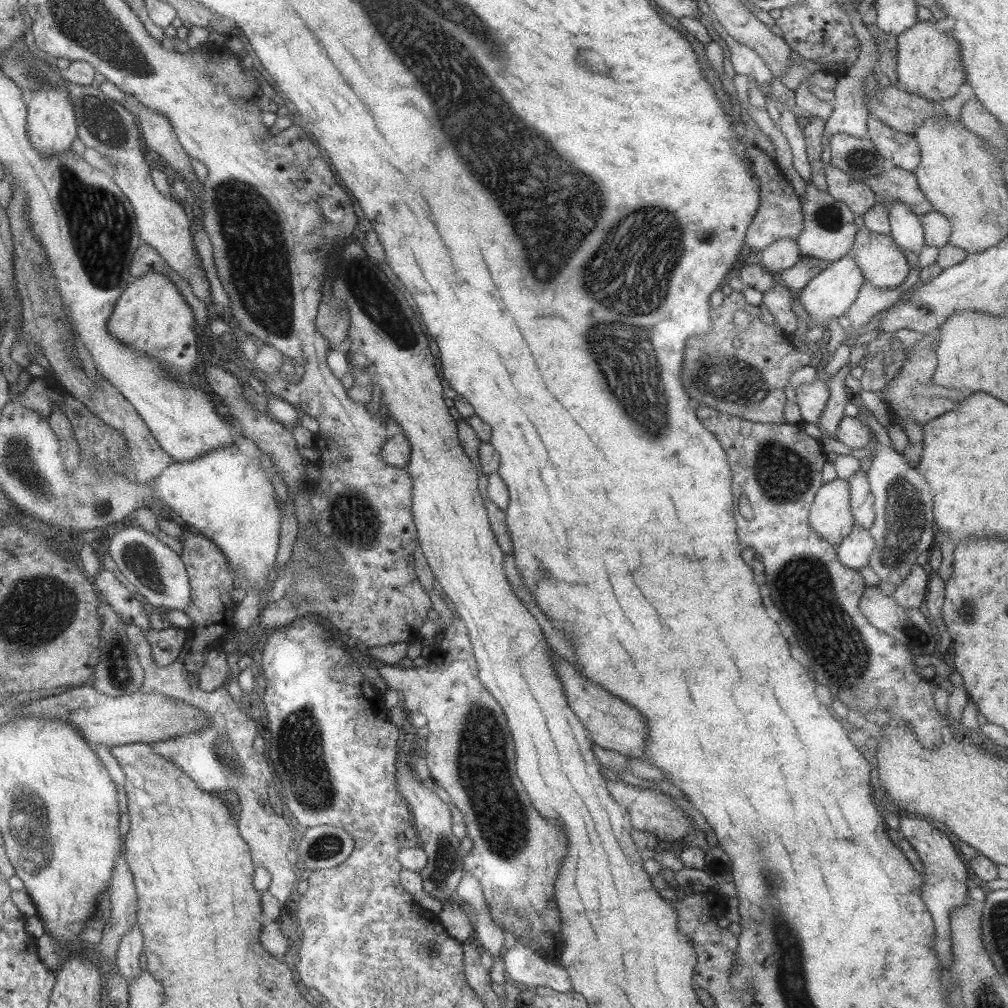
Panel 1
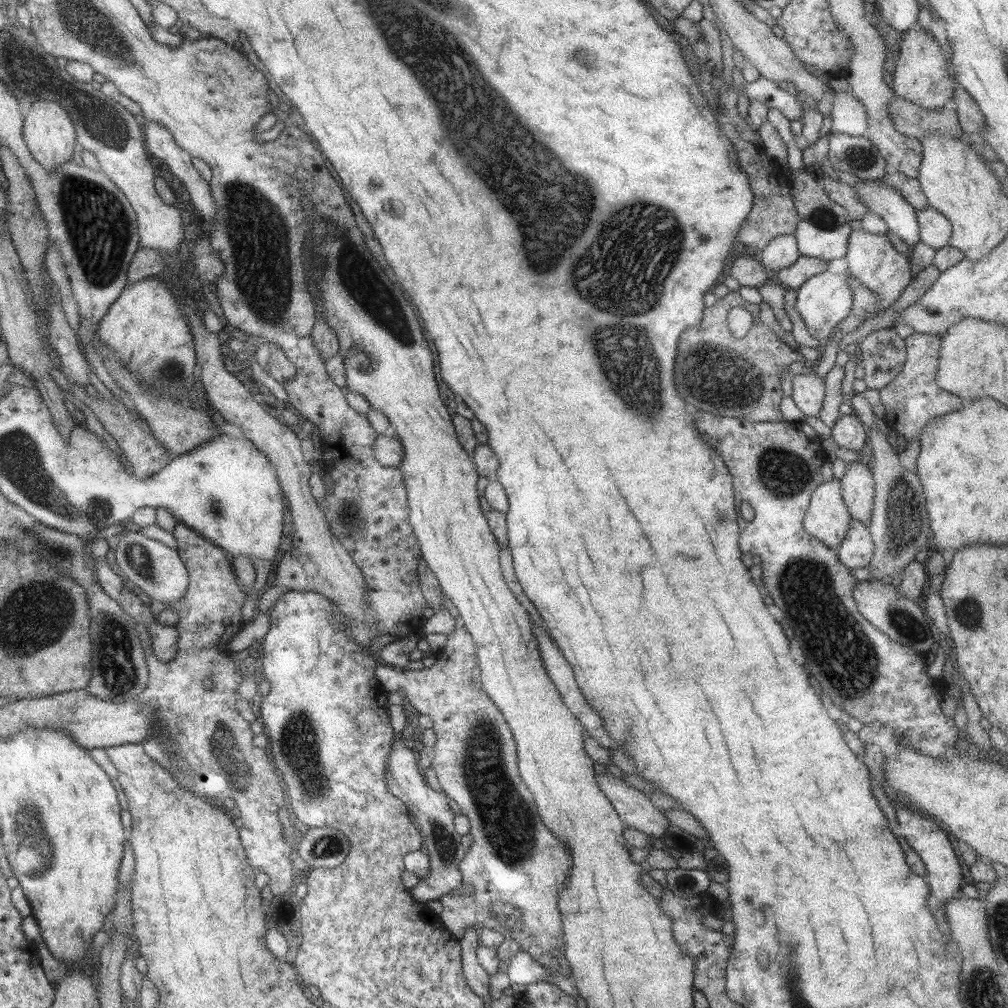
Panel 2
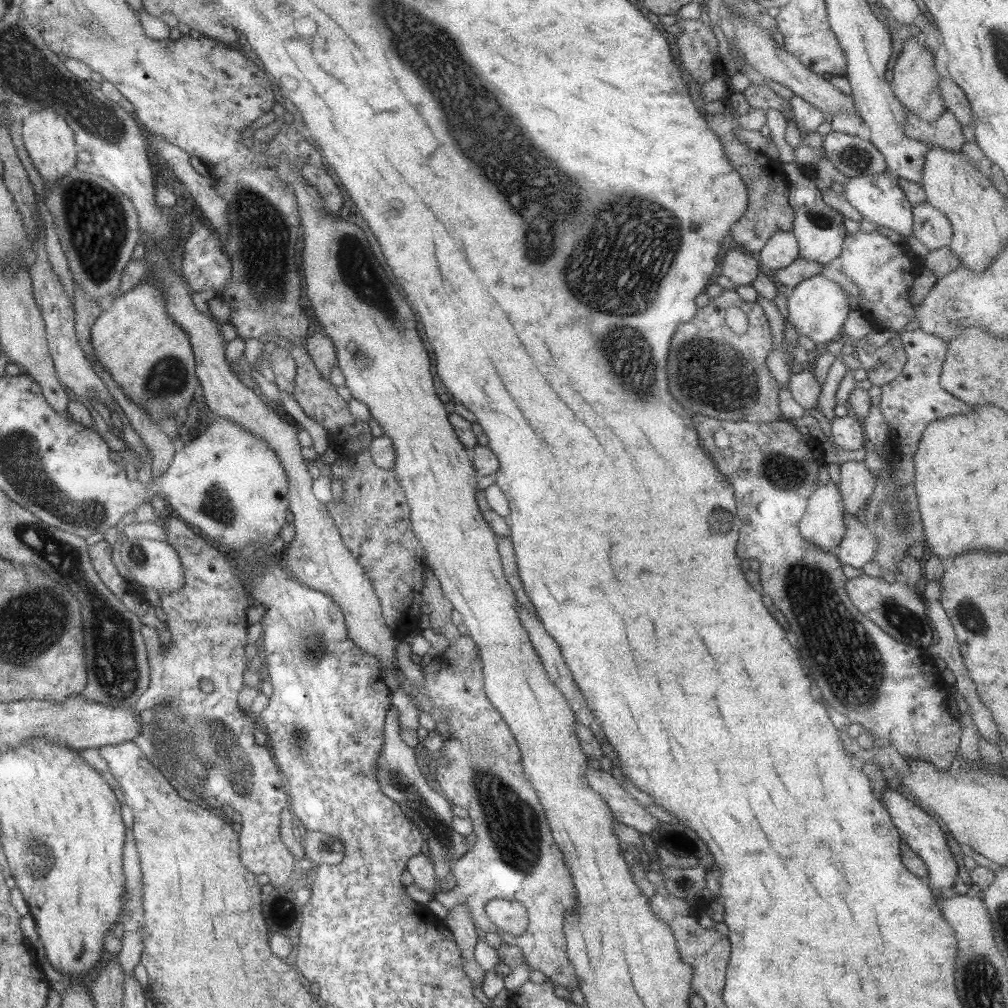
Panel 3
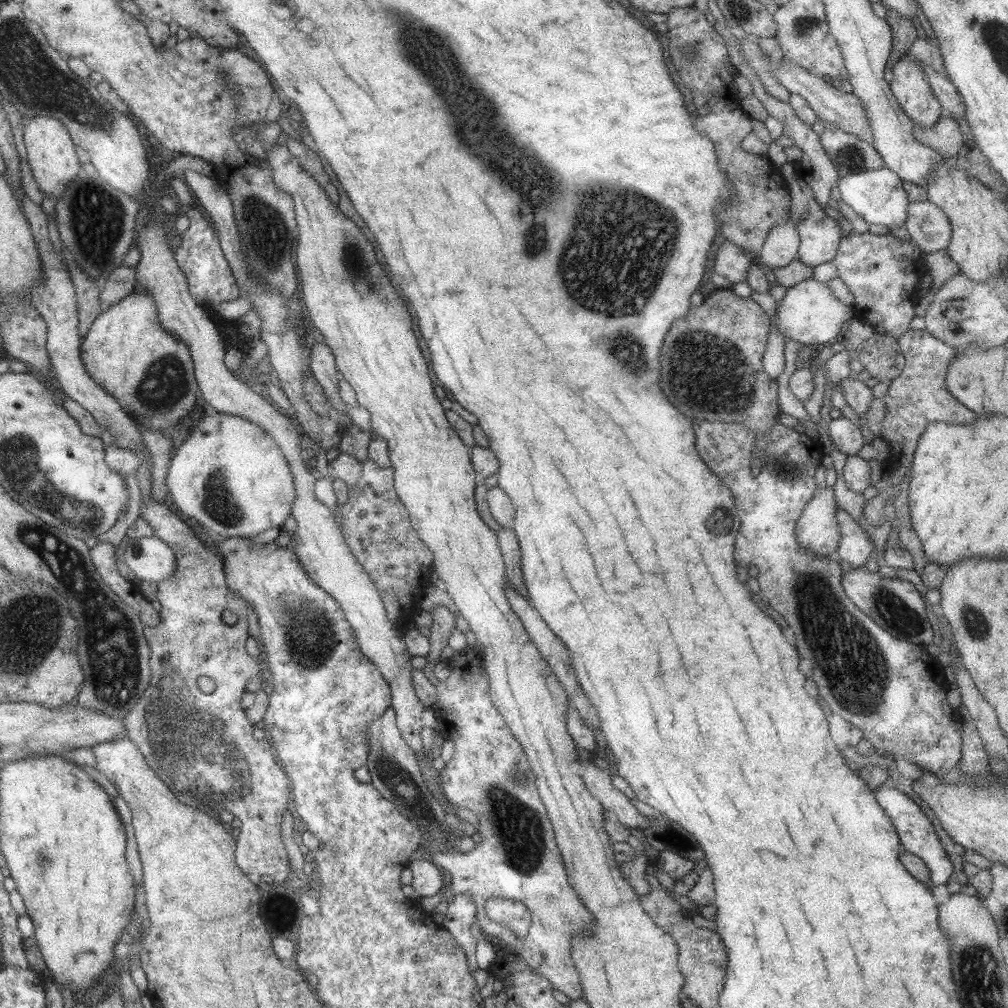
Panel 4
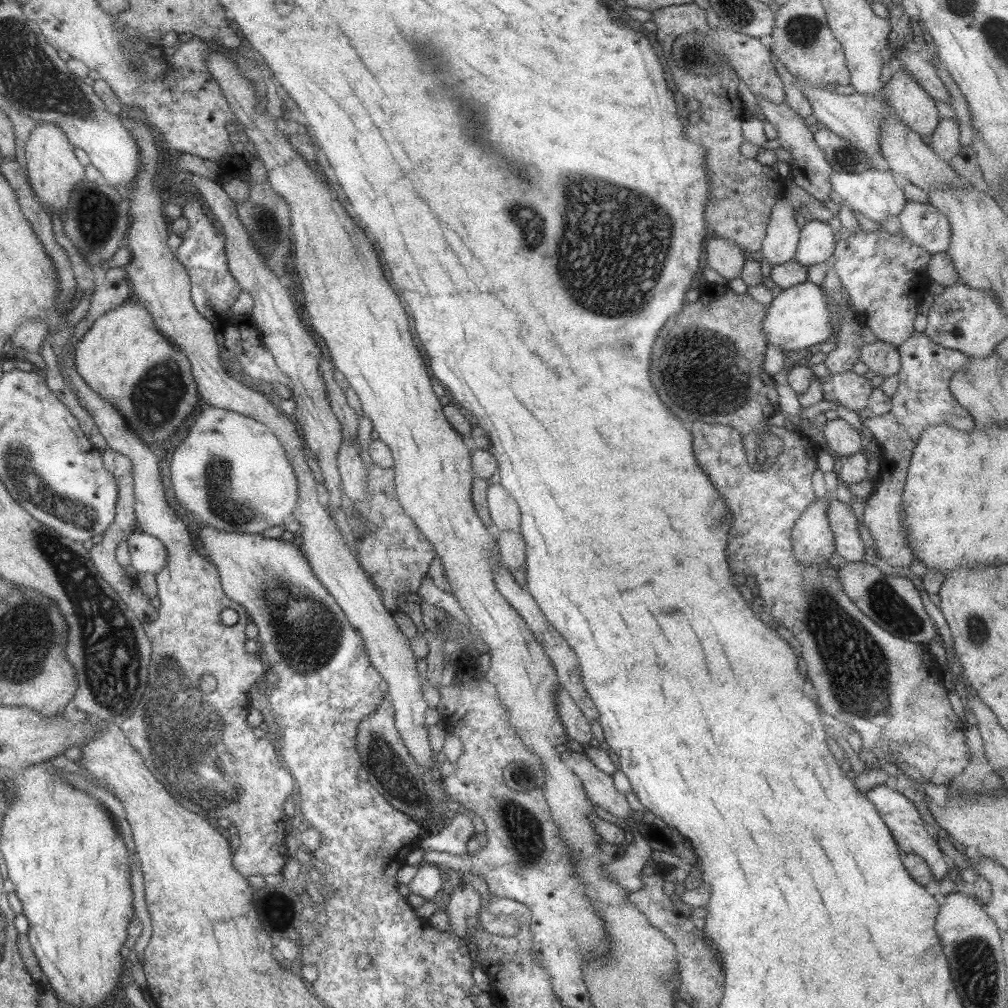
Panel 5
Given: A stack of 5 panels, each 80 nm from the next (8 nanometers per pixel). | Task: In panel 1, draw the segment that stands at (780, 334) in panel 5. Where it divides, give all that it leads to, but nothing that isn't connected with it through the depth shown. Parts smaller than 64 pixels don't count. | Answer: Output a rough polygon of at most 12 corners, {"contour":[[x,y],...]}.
{"contour":[[845,256],[795,294],[813,320],[811,341],[826,321],[845,314],[865,282]]}

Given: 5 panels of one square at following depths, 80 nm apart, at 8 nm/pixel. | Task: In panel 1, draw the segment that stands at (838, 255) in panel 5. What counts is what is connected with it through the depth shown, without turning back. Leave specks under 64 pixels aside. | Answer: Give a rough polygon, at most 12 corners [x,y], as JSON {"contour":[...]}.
{"contour":[[857,229],[850,252],[865,282],[901,286],[910,269],[889,234]]}

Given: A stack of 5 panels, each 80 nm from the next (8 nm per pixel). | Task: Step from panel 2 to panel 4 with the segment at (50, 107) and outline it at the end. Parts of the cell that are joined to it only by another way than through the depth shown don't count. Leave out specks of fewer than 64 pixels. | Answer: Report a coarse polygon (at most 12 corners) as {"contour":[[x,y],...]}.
{"contour":[[34,117],[22,137],[33,180],[51,200],[82,173],[61,122]]}

